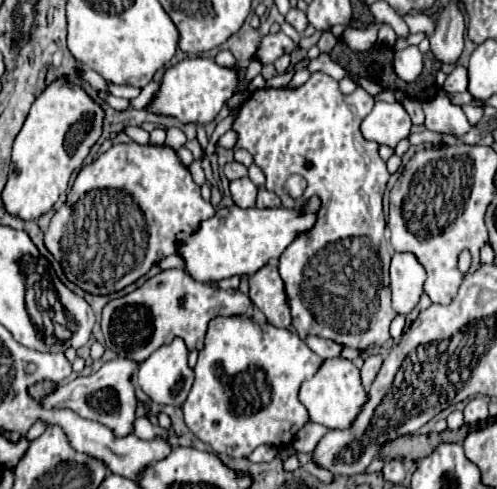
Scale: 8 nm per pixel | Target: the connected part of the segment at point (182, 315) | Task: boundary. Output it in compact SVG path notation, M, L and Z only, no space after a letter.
M169 269L161 271L153 279L147 279L133 293L109 301L103 309L101 331L105 345L111 351L119 357L141 363L161 345L169 345L175 337L185 341L187 351L201 351L209 321L221 315L253 317L253 305L239 289L219 289L217 285L195 281L185 269Z

